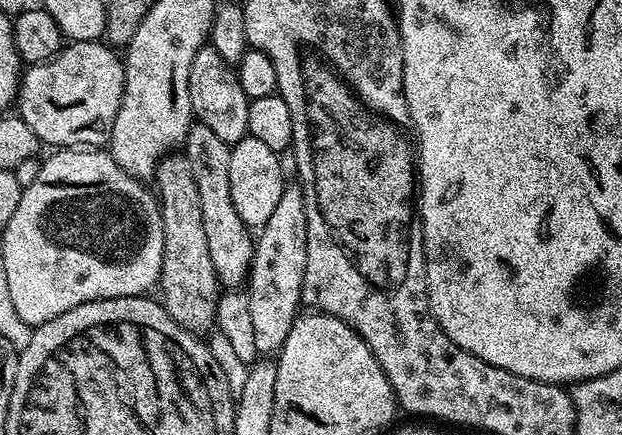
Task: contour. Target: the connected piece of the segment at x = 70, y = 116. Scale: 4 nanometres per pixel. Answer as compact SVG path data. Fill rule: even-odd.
M103 41L73 42L65 45L49 62L37 62L23 71L18 91L18 116L48 148L104 148L112 141L112 121L124 95L124 63L111 45Z

